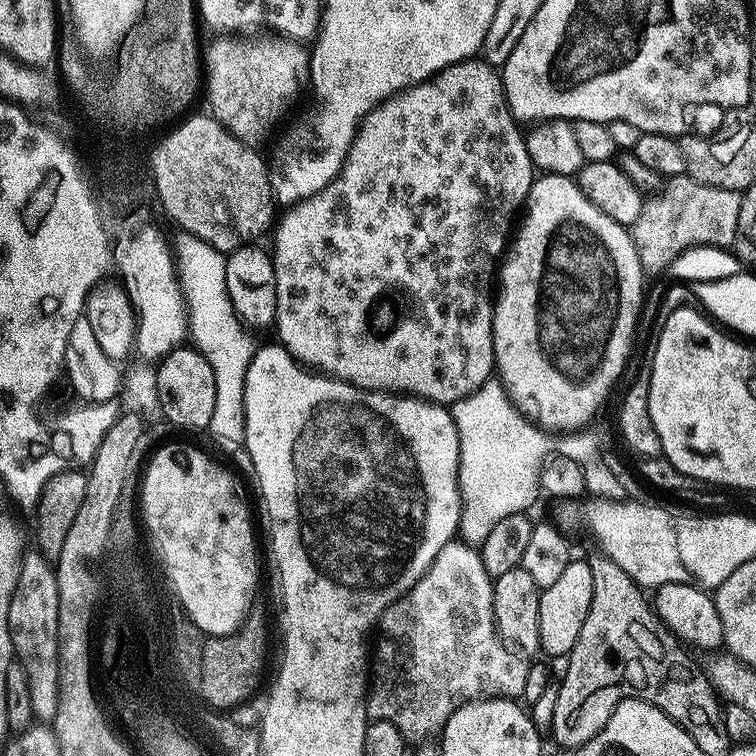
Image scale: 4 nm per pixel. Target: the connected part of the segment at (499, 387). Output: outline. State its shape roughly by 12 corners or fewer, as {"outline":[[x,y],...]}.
{"outline":[[489,378],[450,408],[460,439],[459,539],[527,513],[551,452],[587,495],[625,499],[596,436],[551,440]]}

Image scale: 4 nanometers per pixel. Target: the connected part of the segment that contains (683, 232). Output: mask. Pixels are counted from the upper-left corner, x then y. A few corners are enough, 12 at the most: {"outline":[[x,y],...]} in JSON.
{"outline":[[687,174],[630,228],[645,273],[731,249],[740,192]]}

